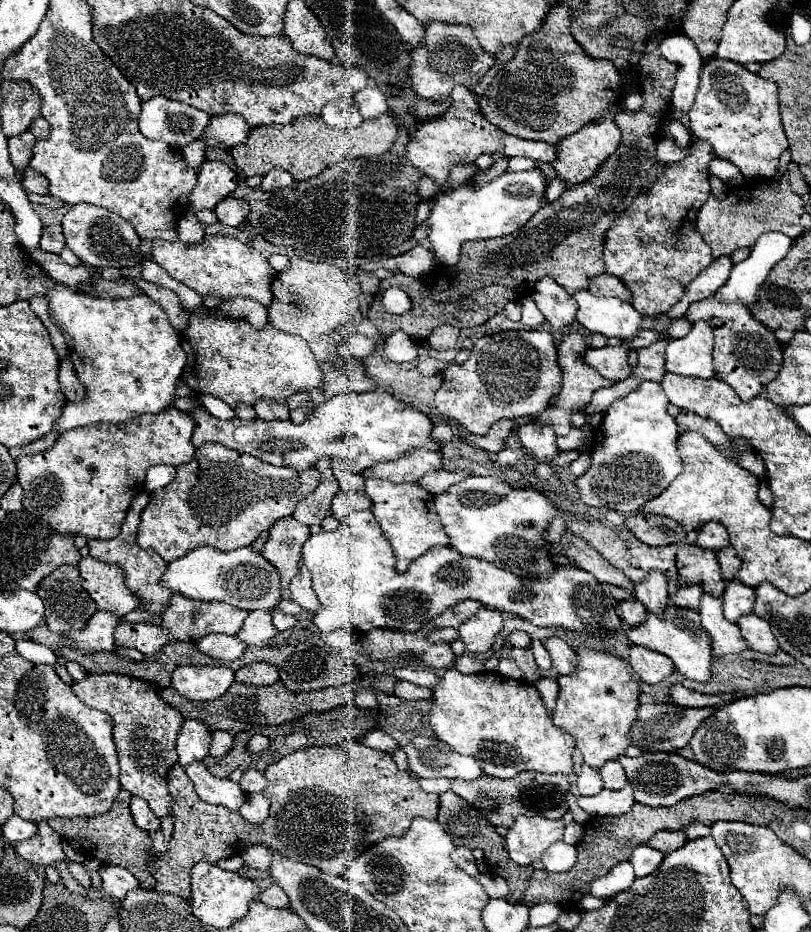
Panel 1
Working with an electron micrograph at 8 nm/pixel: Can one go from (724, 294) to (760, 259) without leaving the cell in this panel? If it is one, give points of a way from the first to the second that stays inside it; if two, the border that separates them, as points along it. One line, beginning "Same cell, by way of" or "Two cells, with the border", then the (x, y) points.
Same cell, by way of (745, 280)

